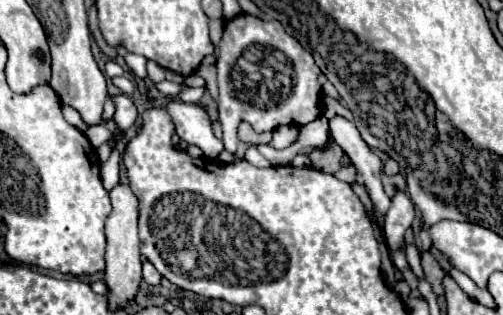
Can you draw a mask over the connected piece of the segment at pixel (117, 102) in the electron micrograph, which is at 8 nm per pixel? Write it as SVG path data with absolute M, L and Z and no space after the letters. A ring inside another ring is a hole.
M122 93L120 95L110 95L110 97L112 97L114 107L116 107L116 111L114 111L114 123L116 123L116 133L118 133L118 131L128 129L136 121L138 113L136 113L136 107L134 107L130 97L126 97Z

